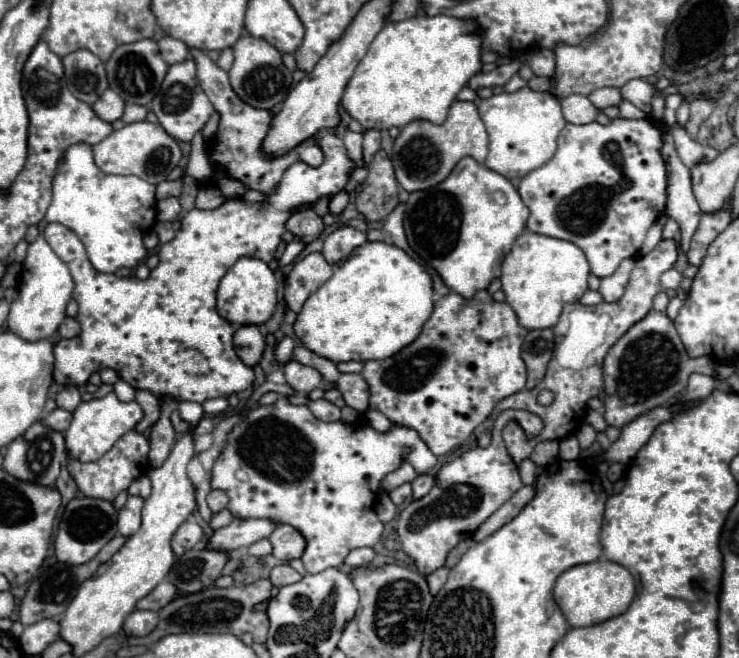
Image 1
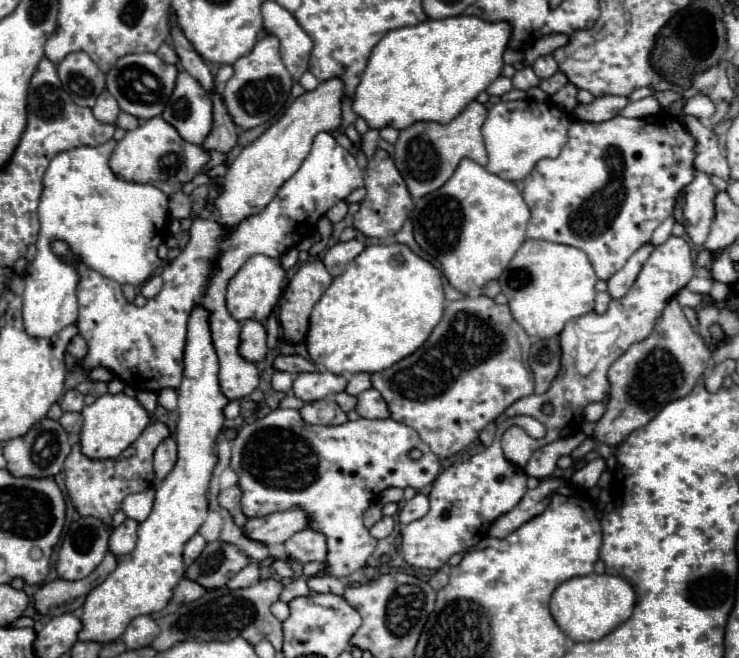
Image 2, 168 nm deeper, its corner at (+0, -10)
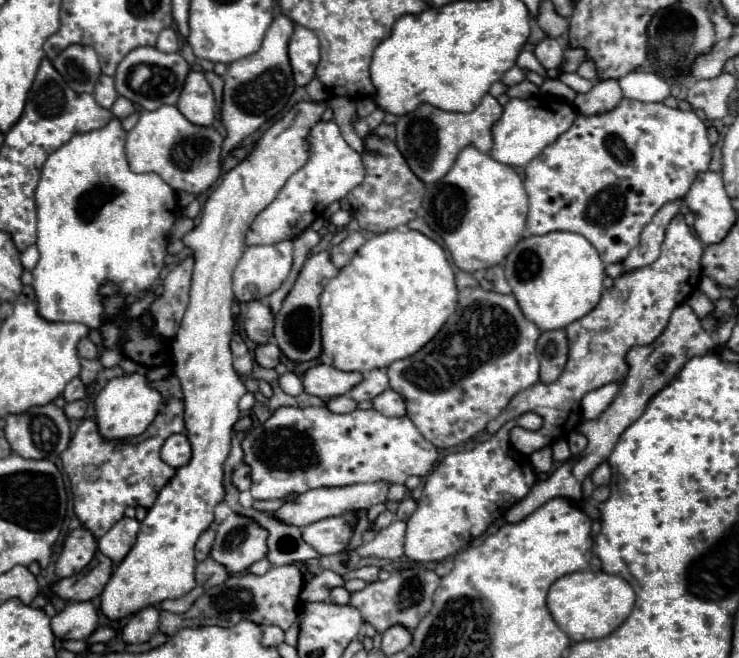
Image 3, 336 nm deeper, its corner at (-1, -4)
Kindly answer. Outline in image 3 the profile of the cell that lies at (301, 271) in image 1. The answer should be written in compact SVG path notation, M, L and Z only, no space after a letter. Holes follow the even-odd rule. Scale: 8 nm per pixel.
M328 252L312 254L306 264L302 266L290 294L282 302L280 312L276 314L276 328L274 338L282 354L292 362L310 362L322 354L322 342L320 342L320 304L318 298L326 286L328 280L332 280L338 274L338 268L332 264Z

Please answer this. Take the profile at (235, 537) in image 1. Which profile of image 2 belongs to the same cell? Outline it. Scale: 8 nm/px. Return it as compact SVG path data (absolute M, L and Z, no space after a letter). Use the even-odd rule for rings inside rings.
M293 508L287 512L275 512L263 518L251 518L243 526L243 532L247 538L255 542L263 542L272 558L289 562L288 556L284 555L285 540L303 528L307 528L307 516L303 510Z

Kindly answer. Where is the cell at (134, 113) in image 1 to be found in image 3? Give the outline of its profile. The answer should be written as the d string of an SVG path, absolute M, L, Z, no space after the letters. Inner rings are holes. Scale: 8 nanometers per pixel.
M118 96L118 100L116 100L116 104L110 108L110 112L116 116L116 118L126 118L126 116L130 116L132 112L136 110L136 106L128 100L128 98L124 98L124 96Z

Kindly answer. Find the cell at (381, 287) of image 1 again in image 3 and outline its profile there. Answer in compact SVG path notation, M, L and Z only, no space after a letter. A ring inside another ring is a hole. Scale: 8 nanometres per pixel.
M418 230L374 234L320 296L322 354L344 372L370 372L416 354L456 310L458 290L446 252Z

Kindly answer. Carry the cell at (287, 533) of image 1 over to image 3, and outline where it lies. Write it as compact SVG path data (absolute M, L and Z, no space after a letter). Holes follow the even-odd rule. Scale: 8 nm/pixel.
M332 516L308 524L302 528L302 538L320 554L340 554L346 550L354 536L356 526L350 526L350 518Z

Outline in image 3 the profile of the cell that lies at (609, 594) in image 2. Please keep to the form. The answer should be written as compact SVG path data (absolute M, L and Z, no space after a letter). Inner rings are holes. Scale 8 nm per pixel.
M572 572L558 578L546 598L548 610L556 624L570 636L574 642L596 640L612 634L630 614L634 606L632 586L614 574L606 572Z

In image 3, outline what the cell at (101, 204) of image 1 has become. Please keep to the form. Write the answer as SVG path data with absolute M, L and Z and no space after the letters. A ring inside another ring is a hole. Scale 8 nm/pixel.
M112 118L104 128L76 134L70 142L50 154L42 166L36 188L36 246L40 250L40 260L32 270L32 288L36 290L40 316L50 322L82 322L88 328L100 328L104 316L104 296L100 288L104 284L116 284L120 296L140 296L152 288L162 272L170 228L178 214L176 190L152 172L132 172L126 160L124 142L126 130L122 128L122 120Z

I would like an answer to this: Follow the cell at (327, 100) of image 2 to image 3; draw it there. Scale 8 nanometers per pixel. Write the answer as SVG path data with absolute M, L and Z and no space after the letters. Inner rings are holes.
M298 102L282 120L278 120L258 140L246 160L224 174L220 186L204 204L200 224L184 236L192 250L194 274L190 304L180 328L170 344L174 374L182 382L186 404L186 434L192 444L190 464L176 470L176 476L164 486L148 510L136 544L116 566L110 582L100 594L100 610L110 620L120 620L162 600L180 598L196 586L194 546L204 530L214 522L214 508L224 500L224 460L230 452L232 428L240 418L238 400L246 394L244 380L232 366L230 340L234 334L232 318L232 272L244 254L246 232L252 220L276 198L286 180L308 160L308 130L320 120L326 104Z

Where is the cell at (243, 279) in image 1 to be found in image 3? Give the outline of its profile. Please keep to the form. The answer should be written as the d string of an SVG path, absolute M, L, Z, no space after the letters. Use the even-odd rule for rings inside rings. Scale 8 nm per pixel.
M282 240L276 244L264 244L264 246L248 246L242 260L238 262L234 270L234 294L236 300L246 304L250 300L260 300L272 294L280 288L280 284L286 280L288 272L292 268L292 242Z

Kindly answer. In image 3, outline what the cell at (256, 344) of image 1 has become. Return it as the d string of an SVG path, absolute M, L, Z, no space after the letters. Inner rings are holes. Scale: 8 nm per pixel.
M252 300L242 308L242 324L246 336L256 344L266 344L272 338L274 314L262 300Z

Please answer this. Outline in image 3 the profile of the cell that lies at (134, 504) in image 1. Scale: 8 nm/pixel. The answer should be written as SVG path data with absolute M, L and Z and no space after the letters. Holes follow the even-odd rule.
M122 518L102 538L98 538L98 550L104 556L108 556L114 564L120 564L134 546L138 528L140 524L136 518Z

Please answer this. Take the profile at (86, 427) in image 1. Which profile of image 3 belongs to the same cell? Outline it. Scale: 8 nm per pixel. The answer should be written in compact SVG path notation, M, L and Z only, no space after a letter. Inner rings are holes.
M126 374L120 378L112 378L96 396L96 422L100 434L104 438L140 436L156 418L162 402L164 402L162 394L156 388L152 388L140 374Z

